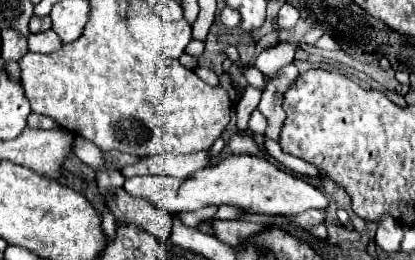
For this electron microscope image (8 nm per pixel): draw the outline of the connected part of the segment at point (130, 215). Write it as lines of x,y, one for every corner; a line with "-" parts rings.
122,187
112,195
112,201
106,205
114,217
116,223
136,223
142,229
154,233
160,241
168,241
172,235
172,217
158,211
158,207
136,199
128,195

